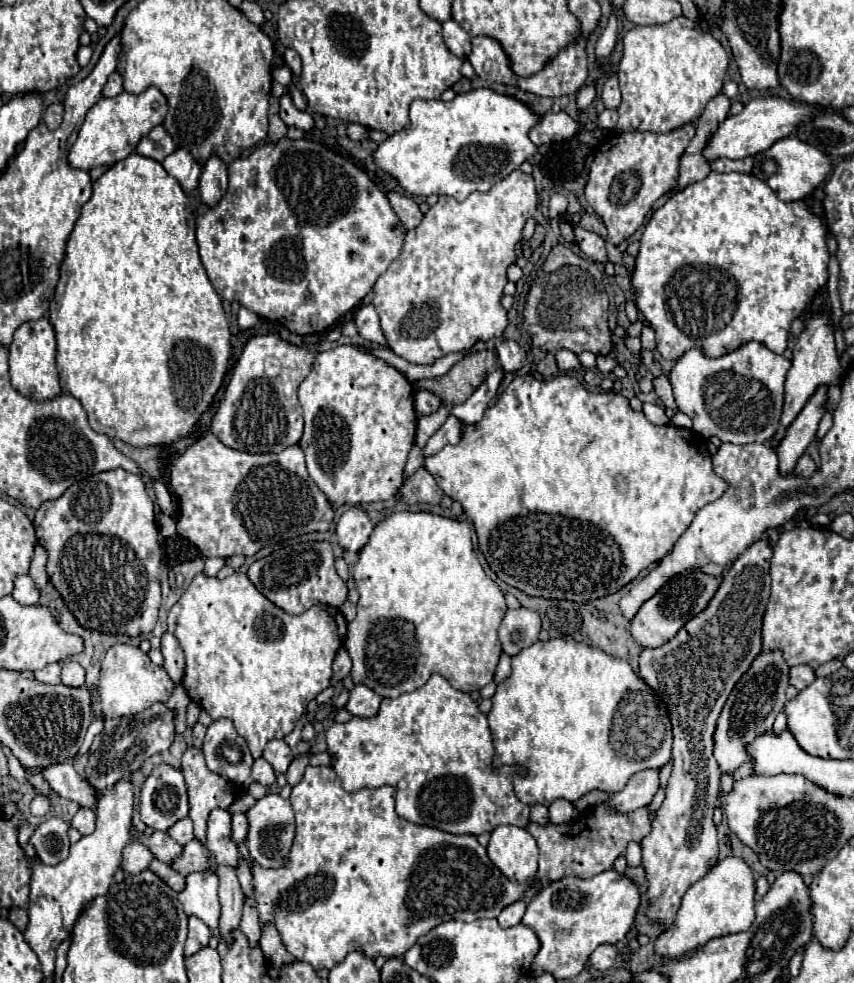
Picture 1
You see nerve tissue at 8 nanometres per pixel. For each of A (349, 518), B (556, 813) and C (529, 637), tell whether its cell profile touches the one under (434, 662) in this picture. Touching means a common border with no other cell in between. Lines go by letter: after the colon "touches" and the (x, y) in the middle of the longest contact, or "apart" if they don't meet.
A: touches (368, 539)
B: apart
C: touches (498, 629)

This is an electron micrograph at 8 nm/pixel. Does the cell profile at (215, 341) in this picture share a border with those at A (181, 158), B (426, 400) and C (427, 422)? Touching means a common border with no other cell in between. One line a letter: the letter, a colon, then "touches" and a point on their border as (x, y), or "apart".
A: touches (174, 178)
B: apart
C: apart

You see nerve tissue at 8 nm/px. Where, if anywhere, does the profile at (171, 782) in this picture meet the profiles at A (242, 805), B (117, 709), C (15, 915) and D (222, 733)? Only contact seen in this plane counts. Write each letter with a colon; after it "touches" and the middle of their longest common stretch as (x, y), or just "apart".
A: apart
B: apart
C: apart
D: apart

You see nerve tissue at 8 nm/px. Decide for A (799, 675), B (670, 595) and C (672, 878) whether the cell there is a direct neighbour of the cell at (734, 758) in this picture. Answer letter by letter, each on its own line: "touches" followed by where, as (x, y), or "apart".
A: touches (788, 676)
B: apart
C: touches (720, 713)

